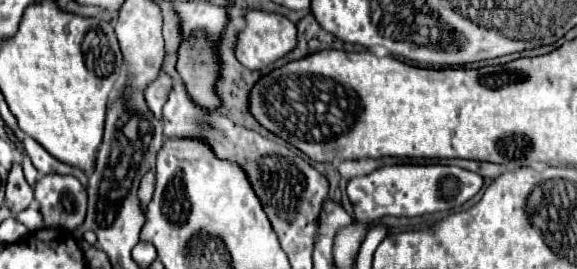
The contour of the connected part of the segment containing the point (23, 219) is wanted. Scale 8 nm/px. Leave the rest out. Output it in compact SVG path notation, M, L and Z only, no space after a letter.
M32 203L28 209L24 209L16 219L18 219L22 225L26 225L28 231L36 231L36 229L44 227L44 223L42 223L42 215L40 215L36 203Z

